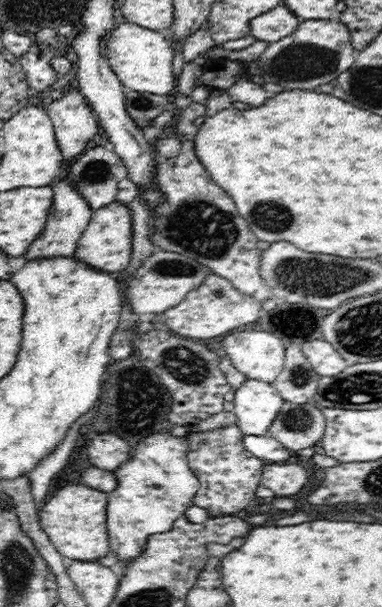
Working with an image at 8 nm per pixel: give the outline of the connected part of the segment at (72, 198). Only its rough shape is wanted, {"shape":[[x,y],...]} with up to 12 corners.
{"shape":[[61,176],[26,259],[74,255],[93,209]]}

